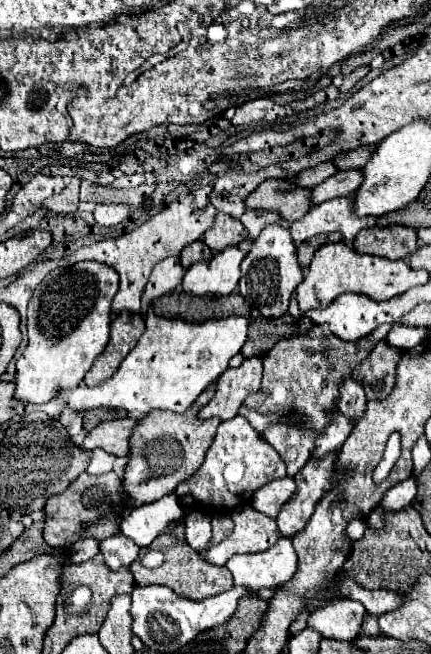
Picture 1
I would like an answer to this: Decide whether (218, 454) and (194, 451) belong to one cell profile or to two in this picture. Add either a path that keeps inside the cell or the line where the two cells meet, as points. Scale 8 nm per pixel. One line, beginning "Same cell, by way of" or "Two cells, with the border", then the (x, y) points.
Two cells, with the border (175, 493), (175, 489), (181, 483), (185, 483), (187, 479), (190, 479), (202, 465), (202, 462), (204, 462), (206, 452), (210, 449), (221, 422)

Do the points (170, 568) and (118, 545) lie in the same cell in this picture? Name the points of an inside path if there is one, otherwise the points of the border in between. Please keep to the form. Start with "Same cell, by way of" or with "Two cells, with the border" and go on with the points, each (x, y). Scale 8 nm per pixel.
Two cells, with the border (129, 569), (129, 567), (138, 559), (141, 549)

